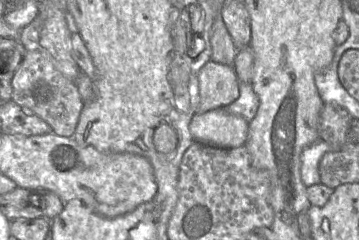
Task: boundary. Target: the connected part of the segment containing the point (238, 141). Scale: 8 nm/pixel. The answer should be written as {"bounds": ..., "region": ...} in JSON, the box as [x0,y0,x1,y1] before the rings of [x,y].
{"bounds":[189,108,249,148],"region":[[[216,108],[195,114],[189,129],[194,142],[220,148],[238,148],[246,143],[249,122],[241,116],[229,113],[225,108]]]}

